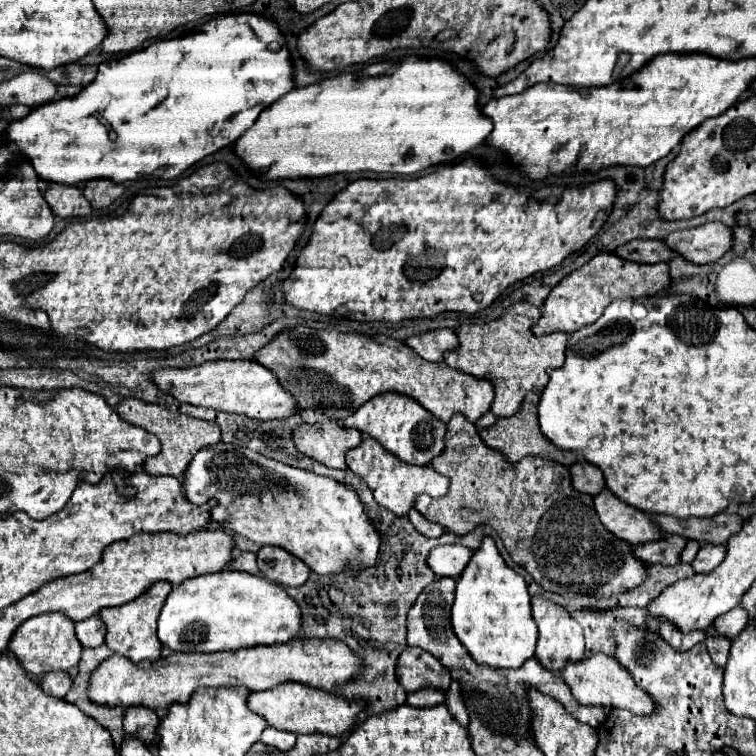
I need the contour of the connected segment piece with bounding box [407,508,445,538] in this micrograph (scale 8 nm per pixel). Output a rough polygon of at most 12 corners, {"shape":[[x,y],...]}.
{"shape":[[415,508],[407,514],[411,524],[427,538],[439,538],[445,530],[425,520]]}

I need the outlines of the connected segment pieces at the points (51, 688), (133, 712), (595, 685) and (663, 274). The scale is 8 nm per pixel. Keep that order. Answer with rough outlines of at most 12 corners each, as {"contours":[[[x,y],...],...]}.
{"contours":[[[49,672],[41,688],[55,698],[63,698],[73,686],[67,672]],[[151,708],[125,710],[123,734],[157,746],[159,716]],[[605,654],[565,666],[575,700],[649,716],[657,706]],[[599,252],[547,296],[535,336],[669,288],[669,264]]]}

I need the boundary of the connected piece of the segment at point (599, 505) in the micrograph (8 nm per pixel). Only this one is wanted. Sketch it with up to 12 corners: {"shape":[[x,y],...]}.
{"shape":[[605,488],[593,500],[603,526],[633,546],[661,538],[647,514]]}

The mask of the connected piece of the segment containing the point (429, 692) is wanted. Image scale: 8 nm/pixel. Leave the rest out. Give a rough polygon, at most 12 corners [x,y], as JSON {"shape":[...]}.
{"shape":[[421,688],[407,694],[411,706],[437,706],[445,692]]}

